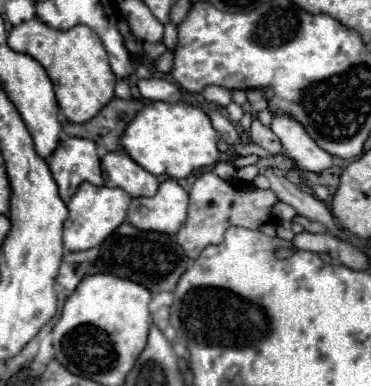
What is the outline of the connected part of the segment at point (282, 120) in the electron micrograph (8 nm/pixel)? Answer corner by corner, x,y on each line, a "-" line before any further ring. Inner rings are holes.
274,114
270,130
280,138
284,154
300,168
310,172
322,172
330,168
332,156
326,150
318,148
318,144
310,138
302,124
290,114

